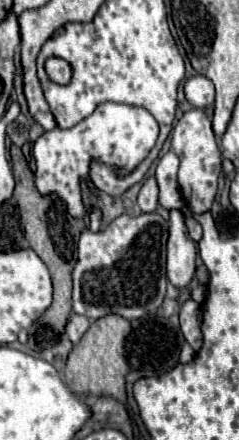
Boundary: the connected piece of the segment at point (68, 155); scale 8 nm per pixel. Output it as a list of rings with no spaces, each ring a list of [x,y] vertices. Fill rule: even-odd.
[[[101,103],[89,117],[71,129],[55,127],[45,131],[33,144],[32,154],[37,161],[34,182],[41,193],[59,195],[73,217],[87,213],[81,197],[81,179],[89,177],[89,161],[97,157],[107,165],[117,165],[121,171],[135,169],[151,151],[159,135],[155,117],[143,107],[131,107],[123,103]]]

